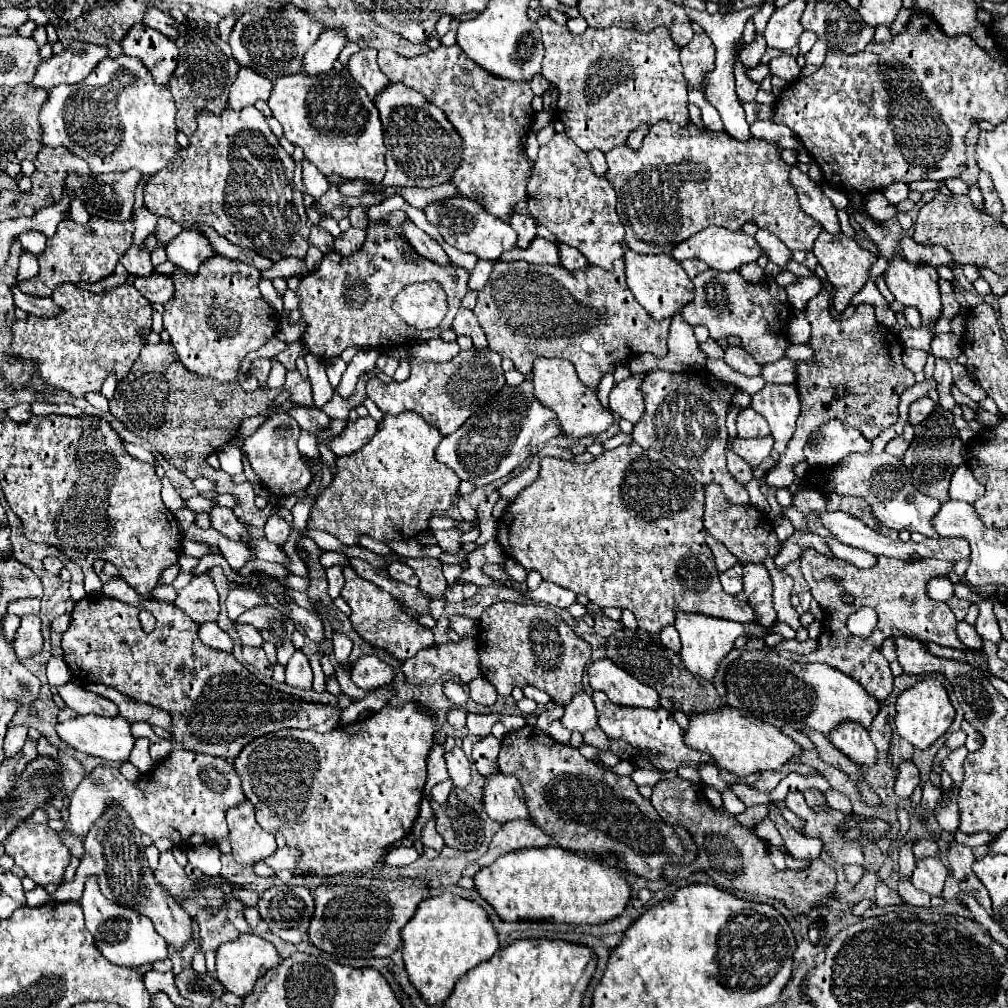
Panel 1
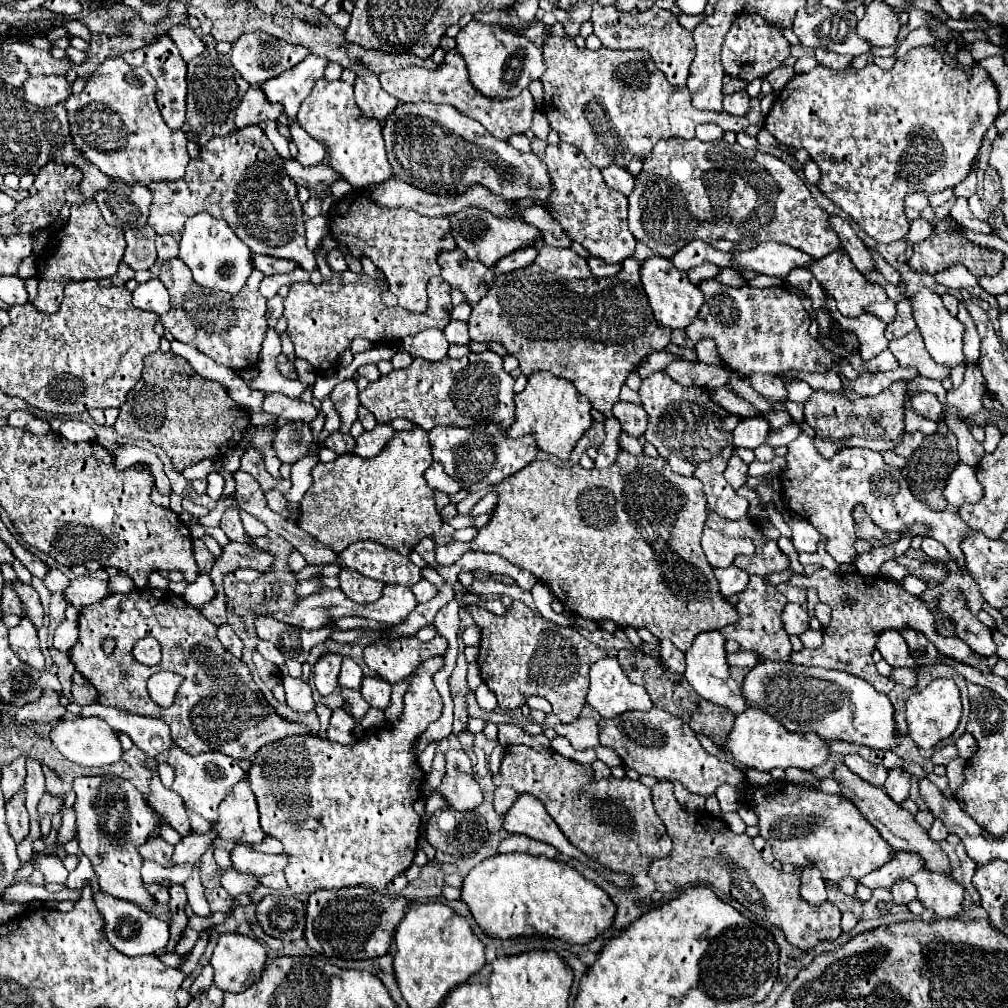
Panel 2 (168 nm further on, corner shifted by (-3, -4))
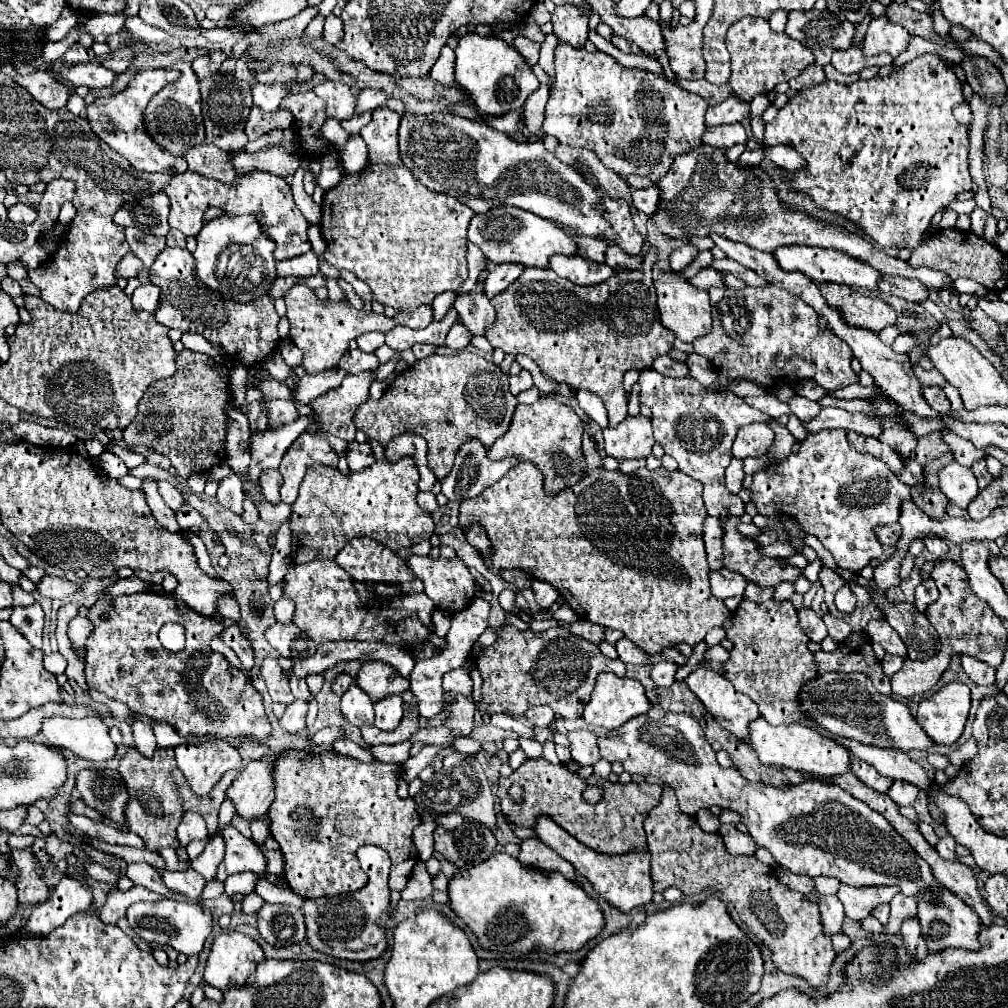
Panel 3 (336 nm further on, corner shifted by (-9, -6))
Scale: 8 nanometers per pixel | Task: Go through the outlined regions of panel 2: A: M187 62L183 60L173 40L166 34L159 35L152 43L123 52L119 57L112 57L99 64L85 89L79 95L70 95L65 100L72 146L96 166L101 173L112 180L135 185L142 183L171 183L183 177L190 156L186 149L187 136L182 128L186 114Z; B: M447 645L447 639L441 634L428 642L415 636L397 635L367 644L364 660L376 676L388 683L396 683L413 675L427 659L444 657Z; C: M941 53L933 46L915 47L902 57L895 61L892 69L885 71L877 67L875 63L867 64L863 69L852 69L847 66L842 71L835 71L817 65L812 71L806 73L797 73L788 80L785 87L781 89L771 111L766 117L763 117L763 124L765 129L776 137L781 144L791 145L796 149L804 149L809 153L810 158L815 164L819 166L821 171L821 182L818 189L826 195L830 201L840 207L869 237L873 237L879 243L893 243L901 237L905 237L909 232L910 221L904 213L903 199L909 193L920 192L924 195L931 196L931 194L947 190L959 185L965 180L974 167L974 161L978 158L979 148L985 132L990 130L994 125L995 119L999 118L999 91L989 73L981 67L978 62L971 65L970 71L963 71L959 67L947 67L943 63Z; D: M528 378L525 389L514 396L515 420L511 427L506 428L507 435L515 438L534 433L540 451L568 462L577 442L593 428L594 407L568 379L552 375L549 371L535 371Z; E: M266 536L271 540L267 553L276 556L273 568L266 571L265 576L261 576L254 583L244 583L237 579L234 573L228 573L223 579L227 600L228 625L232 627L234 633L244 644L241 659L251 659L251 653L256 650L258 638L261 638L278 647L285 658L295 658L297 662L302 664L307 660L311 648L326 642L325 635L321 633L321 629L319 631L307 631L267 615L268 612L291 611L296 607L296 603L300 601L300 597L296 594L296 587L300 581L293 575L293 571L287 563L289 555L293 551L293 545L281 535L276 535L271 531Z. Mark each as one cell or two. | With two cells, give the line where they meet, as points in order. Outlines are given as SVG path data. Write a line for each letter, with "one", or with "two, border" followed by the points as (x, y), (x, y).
A: two, border (119, 56), (133, 66), (142, 66), (152, 76), (158, 111), (171, 129), (179, 130)
B: one
C: one
D: one
E: two, border (266, 615), (259, 615), (253, 622), (258, 637)

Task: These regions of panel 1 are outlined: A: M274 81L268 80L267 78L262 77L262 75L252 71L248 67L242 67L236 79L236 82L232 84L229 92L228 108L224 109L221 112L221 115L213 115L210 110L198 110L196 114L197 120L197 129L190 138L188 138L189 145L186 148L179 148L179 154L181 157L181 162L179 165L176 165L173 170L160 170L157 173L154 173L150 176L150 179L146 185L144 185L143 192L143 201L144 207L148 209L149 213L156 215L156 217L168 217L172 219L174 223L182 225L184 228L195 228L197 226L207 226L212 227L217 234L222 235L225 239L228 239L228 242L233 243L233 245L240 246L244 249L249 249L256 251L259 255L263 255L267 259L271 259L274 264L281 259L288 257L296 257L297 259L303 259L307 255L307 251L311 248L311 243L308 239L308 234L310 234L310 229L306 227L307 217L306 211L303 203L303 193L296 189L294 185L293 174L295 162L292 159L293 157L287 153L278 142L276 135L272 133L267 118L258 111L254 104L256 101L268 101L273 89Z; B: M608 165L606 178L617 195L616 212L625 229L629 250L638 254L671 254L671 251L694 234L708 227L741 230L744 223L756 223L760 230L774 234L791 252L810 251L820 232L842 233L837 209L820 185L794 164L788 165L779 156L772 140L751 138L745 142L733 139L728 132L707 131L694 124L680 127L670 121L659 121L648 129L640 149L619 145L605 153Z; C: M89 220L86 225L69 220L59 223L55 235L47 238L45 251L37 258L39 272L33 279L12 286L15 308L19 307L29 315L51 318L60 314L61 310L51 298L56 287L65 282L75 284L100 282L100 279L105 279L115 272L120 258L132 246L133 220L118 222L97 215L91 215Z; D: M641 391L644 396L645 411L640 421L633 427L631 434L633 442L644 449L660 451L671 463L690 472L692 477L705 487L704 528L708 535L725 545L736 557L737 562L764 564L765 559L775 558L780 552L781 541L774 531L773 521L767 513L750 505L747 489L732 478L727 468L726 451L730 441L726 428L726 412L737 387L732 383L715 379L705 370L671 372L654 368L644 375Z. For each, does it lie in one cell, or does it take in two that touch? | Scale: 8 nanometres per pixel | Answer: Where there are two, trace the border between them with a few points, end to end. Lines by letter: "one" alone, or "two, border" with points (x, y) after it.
A: two, border (253, 106), (245, 106), (239, 110), (228, 107)
B: two, border (791, 166), (788, 177), (795, 189), (799, 206), (812, 216), (823, 229)
C: two, border (16, 286), (32, 296), (50, 298)
D: two, border (705, 488), (708, 484), (714, 482), (720, 488), (724, 497), (732, 504), (749, 504)

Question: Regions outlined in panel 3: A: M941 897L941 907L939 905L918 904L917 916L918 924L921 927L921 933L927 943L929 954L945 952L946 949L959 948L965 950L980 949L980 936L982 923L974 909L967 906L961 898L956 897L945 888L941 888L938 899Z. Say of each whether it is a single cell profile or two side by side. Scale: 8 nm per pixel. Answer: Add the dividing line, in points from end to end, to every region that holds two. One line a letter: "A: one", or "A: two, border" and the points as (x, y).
A: one

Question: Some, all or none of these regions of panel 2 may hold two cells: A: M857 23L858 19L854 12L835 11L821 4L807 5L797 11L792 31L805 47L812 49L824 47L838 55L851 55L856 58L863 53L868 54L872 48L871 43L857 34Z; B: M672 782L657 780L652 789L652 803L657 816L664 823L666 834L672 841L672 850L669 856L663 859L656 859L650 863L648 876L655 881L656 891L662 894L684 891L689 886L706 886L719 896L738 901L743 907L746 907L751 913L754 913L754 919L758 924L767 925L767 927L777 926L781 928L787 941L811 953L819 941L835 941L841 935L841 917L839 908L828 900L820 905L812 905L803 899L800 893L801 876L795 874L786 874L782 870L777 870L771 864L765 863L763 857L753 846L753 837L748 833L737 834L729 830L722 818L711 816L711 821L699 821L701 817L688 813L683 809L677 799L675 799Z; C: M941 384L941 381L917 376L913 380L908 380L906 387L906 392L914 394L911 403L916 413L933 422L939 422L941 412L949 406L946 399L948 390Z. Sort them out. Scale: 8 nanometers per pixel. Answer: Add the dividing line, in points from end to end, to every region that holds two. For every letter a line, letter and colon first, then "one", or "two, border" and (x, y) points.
A: one
B: one
C: two, border (914, 394), (918, 391), (931, 392), (944, 409)

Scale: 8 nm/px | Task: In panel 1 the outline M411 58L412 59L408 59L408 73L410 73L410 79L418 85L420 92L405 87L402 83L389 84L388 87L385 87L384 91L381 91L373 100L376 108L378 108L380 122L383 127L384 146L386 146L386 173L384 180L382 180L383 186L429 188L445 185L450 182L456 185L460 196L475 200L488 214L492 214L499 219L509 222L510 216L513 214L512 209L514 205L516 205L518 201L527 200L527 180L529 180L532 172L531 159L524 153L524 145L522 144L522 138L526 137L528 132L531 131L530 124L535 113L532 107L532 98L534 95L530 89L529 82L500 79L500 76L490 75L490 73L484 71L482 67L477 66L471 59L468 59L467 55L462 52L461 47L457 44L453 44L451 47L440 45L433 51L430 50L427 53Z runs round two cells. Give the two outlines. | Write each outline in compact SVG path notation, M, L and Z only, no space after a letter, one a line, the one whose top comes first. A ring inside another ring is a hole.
M457 44L447 47L440 45L422 55L408 59L410 79L418 85L420 94L439 107L449 122L460 134L463 142L461 165L453 172L450 183L456 185L460 196L475 200L488 214L509 222L512 209L518 201L527 200L527 180L531 176L531 159L524 150L523 139L530 132L530 124L535 111L532 107L533 91L528 81L512 81L490 75L462 52Z
M402 83L389 84L373 101L378 108L386 146L383 186L429 188L448 183L461 165L464 145L446 114L424 95Z

